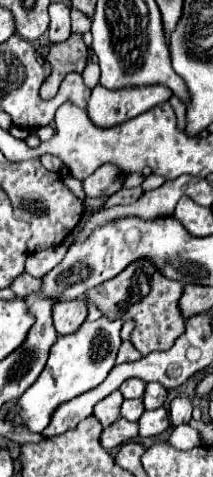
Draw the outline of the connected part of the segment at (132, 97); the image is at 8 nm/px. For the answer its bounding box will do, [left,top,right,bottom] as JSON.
[87,84,173,128]

